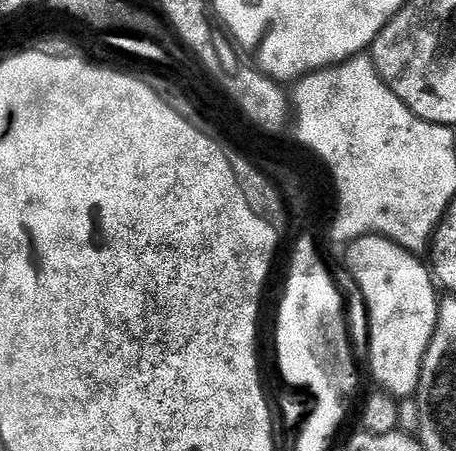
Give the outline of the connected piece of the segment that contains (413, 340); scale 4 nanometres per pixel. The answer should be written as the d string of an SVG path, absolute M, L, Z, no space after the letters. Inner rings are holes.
M372 238L353 246L351 269L347 275L356 275L362 292L359 297L368 309L372 321L373 342L369 344L368 358L372 361L372 374L385 391L401 396L407 390L416 390L420 372L424 369L424 356L436 332L436 319L440 306L436 302L437 283L427 265L415 258L411 249L391 238Z

